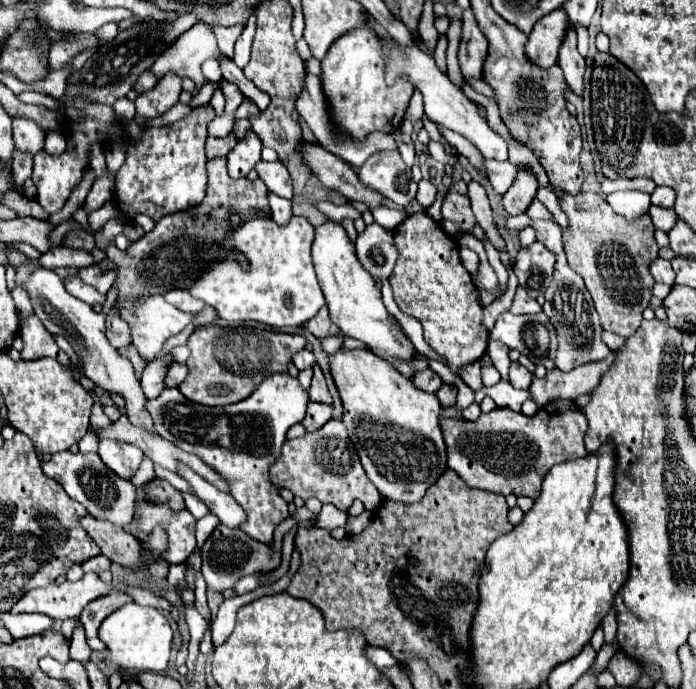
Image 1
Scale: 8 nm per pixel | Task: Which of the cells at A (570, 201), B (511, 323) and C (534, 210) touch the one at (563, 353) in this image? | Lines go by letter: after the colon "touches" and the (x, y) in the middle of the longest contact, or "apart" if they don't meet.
A: touches (582, 279)
B: touches (556, 335)
C: touches (536, 219)

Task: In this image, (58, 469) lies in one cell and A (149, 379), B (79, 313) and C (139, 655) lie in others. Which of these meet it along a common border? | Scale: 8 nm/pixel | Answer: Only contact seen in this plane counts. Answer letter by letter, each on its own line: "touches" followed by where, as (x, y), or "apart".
A: apart
B: apart
C: apart

